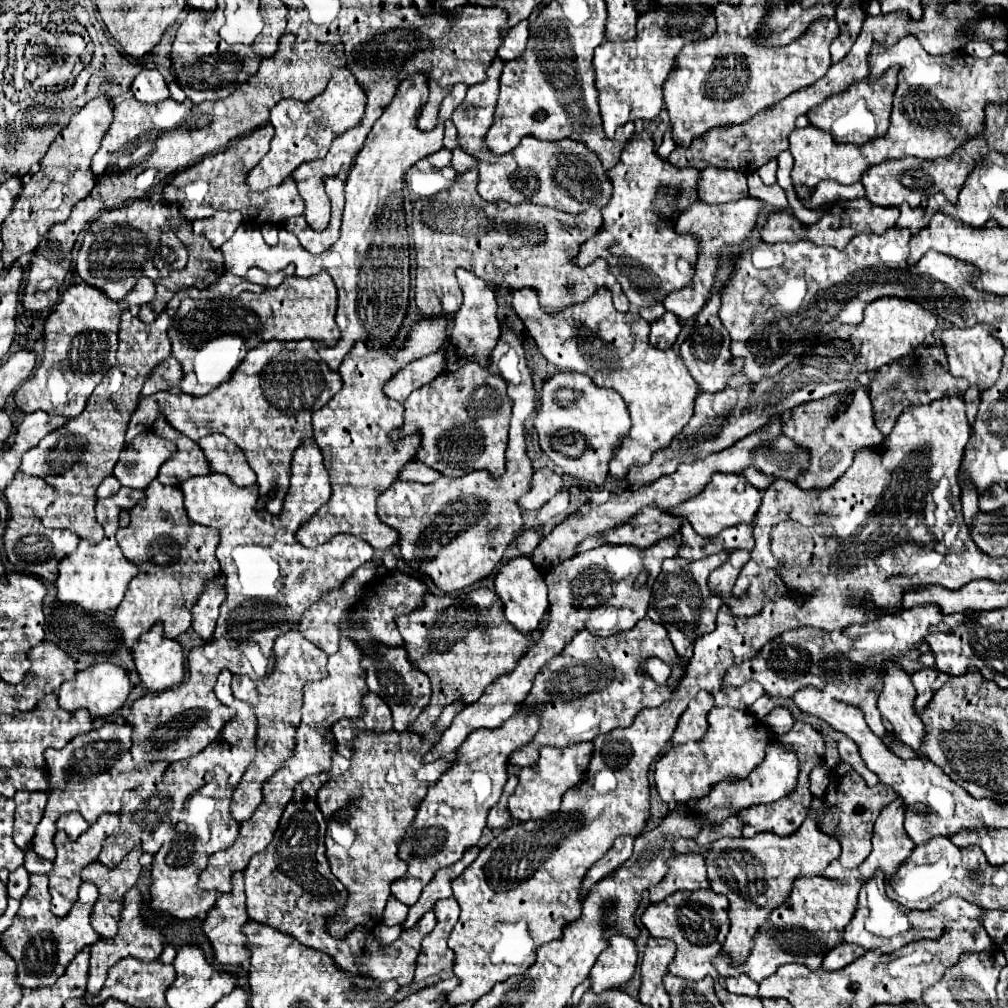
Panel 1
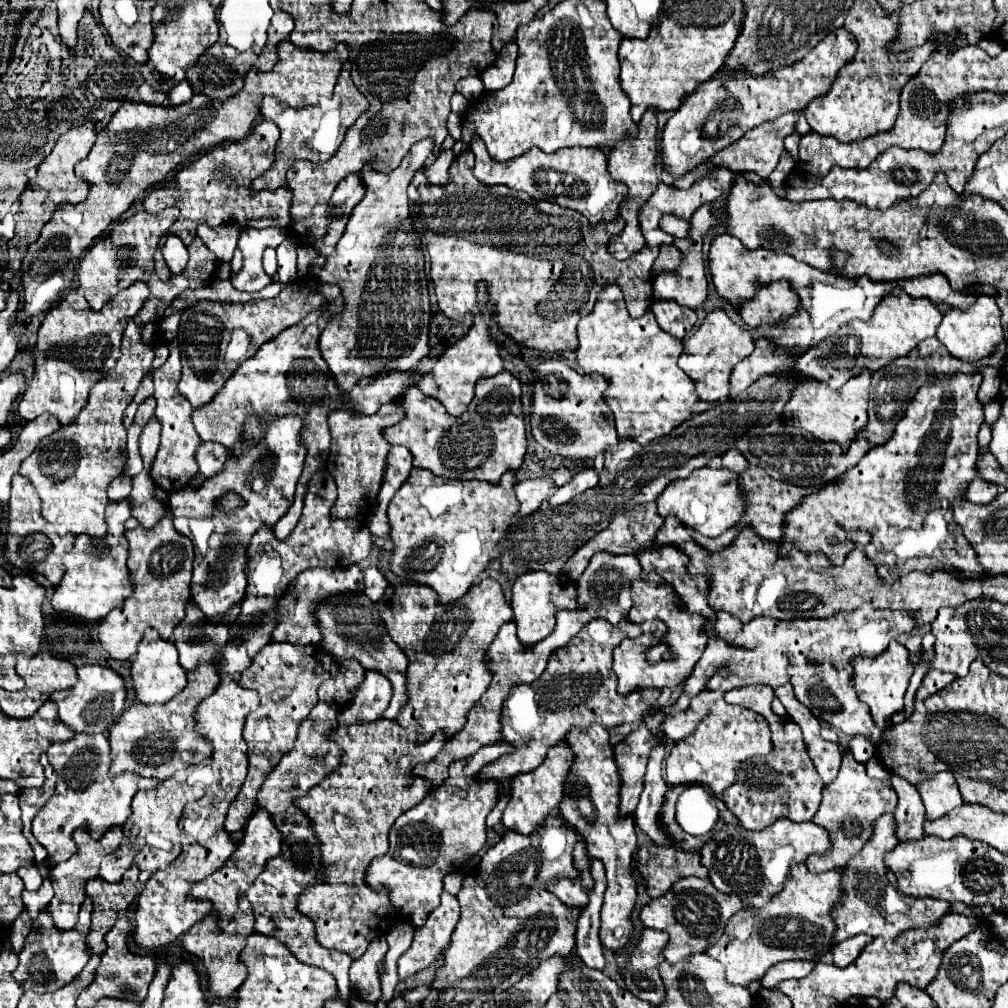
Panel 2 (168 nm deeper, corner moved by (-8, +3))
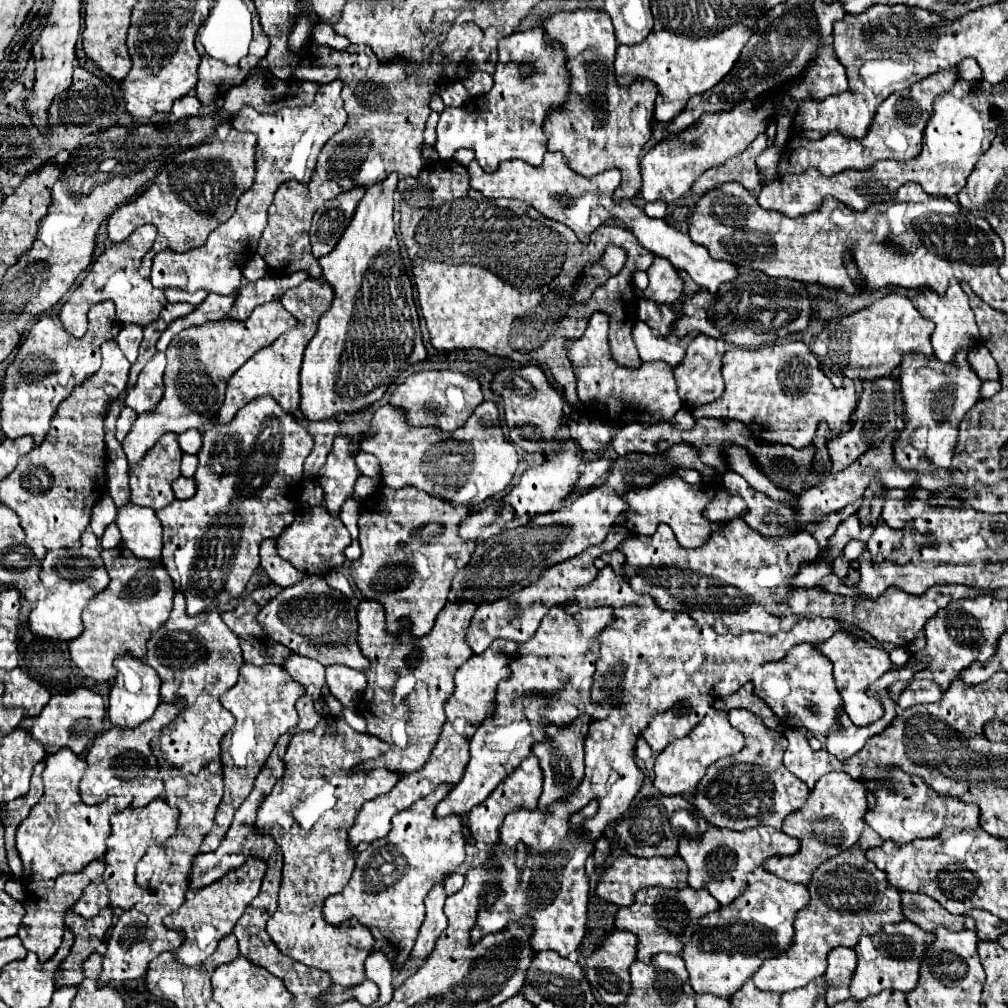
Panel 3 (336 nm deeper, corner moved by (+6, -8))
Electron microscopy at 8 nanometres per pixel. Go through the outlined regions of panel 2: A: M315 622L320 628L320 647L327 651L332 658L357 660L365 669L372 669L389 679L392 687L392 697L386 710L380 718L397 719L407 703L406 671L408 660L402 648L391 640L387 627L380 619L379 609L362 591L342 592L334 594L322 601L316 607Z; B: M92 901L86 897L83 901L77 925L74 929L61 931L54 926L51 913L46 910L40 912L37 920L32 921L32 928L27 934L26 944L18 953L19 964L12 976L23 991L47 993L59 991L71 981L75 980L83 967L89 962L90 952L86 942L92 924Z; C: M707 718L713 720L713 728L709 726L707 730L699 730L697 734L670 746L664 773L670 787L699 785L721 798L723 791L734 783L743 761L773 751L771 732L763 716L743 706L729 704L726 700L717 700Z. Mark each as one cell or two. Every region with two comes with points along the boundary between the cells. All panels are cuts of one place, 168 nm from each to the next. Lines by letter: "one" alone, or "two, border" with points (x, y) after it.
A: one
B: one
C: one

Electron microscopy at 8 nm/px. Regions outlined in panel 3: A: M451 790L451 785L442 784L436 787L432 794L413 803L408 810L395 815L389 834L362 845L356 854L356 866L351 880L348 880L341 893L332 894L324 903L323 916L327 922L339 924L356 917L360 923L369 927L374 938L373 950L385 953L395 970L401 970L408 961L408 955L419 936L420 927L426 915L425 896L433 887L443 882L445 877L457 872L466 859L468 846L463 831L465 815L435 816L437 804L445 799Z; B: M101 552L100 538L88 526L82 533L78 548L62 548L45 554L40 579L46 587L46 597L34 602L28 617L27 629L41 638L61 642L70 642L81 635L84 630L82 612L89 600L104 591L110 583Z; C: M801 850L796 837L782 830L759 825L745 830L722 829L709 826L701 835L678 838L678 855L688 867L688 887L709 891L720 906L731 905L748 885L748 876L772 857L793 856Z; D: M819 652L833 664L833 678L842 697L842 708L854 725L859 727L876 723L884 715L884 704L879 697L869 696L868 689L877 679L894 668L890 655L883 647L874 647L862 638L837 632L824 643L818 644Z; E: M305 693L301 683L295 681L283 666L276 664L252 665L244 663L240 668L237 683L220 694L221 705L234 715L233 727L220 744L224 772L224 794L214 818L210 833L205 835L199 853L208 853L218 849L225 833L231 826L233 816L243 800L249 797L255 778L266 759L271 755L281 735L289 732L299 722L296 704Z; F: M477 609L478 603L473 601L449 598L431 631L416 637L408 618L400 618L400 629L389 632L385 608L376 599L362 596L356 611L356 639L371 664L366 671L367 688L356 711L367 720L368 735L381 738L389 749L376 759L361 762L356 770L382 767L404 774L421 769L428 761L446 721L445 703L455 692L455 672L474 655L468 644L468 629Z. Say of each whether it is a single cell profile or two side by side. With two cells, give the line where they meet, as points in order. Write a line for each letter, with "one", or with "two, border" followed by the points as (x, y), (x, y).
A: one
B: one
C: one
D: one
E: one
F: one

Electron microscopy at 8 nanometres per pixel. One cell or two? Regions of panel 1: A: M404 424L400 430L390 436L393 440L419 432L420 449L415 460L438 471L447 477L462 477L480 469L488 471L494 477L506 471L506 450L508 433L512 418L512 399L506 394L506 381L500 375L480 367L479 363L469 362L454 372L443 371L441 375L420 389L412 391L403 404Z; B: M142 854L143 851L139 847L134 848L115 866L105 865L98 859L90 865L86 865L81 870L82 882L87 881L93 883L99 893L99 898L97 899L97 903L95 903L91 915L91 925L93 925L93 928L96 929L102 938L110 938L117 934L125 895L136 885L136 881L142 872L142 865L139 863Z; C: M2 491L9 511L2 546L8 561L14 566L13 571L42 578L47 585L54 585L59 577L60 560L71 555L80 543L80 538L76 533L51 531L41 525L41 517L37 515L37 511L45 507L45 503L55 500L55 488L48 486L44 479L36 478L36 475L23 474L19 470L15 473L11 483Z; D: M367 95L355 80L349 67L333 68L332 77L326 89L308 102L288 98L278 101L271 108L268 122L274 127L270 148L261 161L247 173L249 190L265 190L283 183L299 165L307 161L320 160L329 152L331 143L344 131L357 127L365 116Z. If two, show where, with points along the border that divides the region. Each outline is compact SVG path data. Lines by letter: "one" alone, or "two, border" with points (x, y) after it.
A: one
B: one
C: one
D: one

